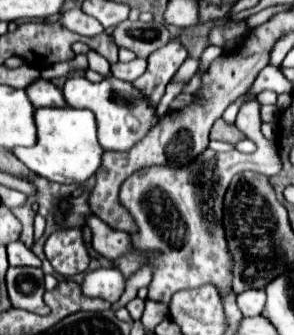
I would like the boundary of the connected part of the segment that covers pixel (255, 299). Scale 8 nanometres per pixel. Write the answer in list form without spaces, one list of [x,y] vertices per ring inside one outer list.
[[[246,289],[236,295],[236,303],[238,303],[244,317],[256,317],[264,309],[264,291]]]

